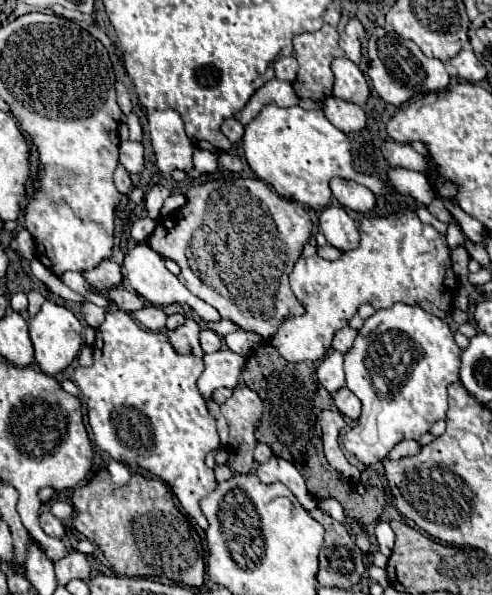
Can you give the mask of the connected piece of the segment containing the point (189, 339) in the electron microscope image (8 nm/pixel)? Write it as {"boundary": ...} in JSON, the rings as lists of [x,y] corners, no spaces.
{"boundary":[[[187,317],[185,325],[177,327],[175,331],[169,331],[169,341],[173,343],[173,347],[177,347],[177,351],[181,353],[193,353],[195,357],[203,357],[201,345],[199,345],[199,321]]]}

